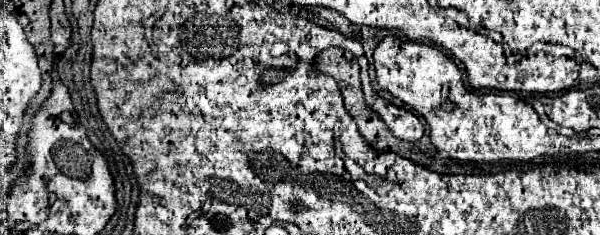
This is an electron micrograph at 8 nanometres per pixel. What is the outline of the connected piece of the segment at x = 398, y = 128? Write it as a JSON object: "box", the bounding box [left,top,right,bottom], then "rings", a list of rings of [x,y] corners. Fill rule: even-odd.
{"box":[363,91,424,141],"rings":[[[363,91],[369,106],[382,118],[385,125],[395,137],[403,141],[419,141],[424,135],[424,125],[419,117],[410,110],[389,103],[381,97],[375,99],[374,91]]]}

